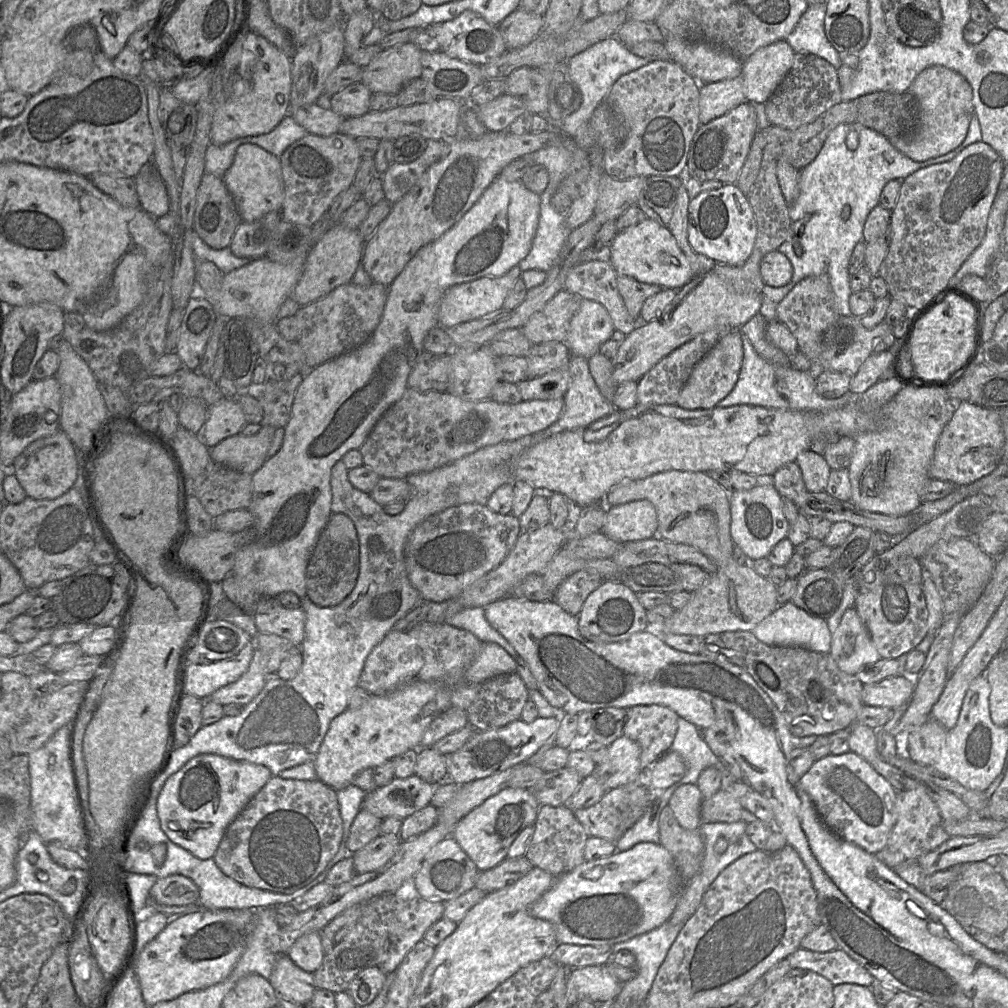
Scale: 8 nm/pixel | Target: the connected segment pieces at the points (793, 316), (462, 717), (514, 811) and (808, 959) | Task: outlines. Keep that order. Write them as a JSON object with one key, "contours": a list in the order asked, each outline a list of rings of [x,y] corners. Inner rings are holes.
{"contours":[[[[826,276],[807,277],[799,281],[776,308],[777,320],[795,337],[798,351],[809,360],[817,360],[819,340],[838,318],[835,295]]],[[[450,707],[430,723],[420,741],[419,749],[432,747],[435,742],[466,726],[468,726],[467,712],[461,708]]],[[[507,787],[485,800],[453,828],[453,837],[479,871],[489,870],[507,858],[516,837],[536,821],[540,804],[529,789]]],[[[799,947],[787,957],[792,968],[811,970],[828,979],[833,986],[851,983],[872,987],[875,978],[841,949],[816,952]]]]}

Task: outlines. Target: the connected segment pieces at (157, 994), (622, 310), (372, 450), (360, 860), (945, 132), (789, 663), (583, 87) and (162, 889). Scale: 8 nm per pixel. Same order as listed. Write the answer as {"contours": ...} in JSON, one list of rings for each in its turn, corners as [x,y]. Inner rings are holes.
{"contours":[[[[249,909],[203,910],[168,923],[140,954],[134,954],[129,961],[130,966],[135,968],[145,1004],[153,1006],[158,1002],[175,999],[186,992],[205,989],[224,981],[246,949],[253,917],[253,910]]],[[[580,262],[567,273],[564,289],[581,299],[600,303],[609,313],[614,328],[628,335],[638,327],[639,321],[630,316],[619,293],[617,277],[610,262]]],[[[407,387],[403,396],[392,405],[375,424],[363,445],[359,448],[363,465],[371,468],[381,478],[405,479],[411,474],[428,472],[450,464],[486,446],[518,440],[545,430],[562,414],[564,398],[552,400],[521,401],[517,404],[501,404],[494,400],[469,401],[448,392],[420,392]]],[[[385,834],[353,852],[356,873],[362,874],[384,866],[395,855],[401,843],[399,835]]],[[[932,65],[920,72],[908,91],[917,104],[917,122],[910,136],[897,136],[889,140],[910,159],[921,162],[944,155],[957,148],[965,139],[974,115],[973,90],[964,76],[940,65]]],[[[725,631],[701,636],[698,654],[726,660],[745,670],[776,705],[794,737],[830,735],[850,729],[864,706],[861,698],[864,684],[855,675],[841,671],[829,652],[819,653],[796,646],[769,646],[759,641],[752,631]]],[[[615,36],[600,41],[568,61],[570,77],[577,85],[582,96],[580,107],[559,123],[554,122],[549,115],[545,116],[549,127],[560,130],[561,134],[574,138],[585,135],[587,124],[595,108],[605,100],[613,84],[623,75],[637,70],[652,61],[631,53]]],[[[183,875],[159,878],[152,886],[149,896],[158,904],[185,906],[197,903],[200,892],[198,886]]]]}

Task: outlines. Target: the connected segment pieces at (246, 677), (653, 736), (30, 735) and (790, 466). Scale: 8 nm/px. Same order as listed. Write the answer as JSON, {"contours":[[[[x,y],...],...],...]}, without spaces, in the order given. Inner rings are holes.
{"contours":[[[[256,647],[247,671],[239,680],[216,690],[207,700],[222,706],[234,703],[246,706],[262,691],[268,678],[263,667],[263,656]]],[[[658,704],[636,705],[626,709],[623,735],[640,745],[640,763],[644,771],[671,749],[678,719],[675,711]]],[[[88,682],[63,685],[59,690],[44,697],[36,697],[31,707],[29,720],[15,734],[10,735],[10,746],[14,754],[30,754],[43,747],[57,730],[72,725],[84,700]]],[[[789,462],[779,468],[771,477],[771,483],[781,497],[788,498],[797,508],[806,504],[808,493],[801,470],[796,462]]]]}

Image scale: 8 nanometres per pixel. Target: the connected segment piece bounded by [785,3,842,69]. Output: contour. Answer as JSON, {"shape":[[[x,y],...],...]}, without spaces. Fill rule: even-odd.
{"shape":[[[826,4],[808,5],[785,41],[795,53],[815,54],[838,69],[842,66],[840,53],[828,41],[824,30]]]}

